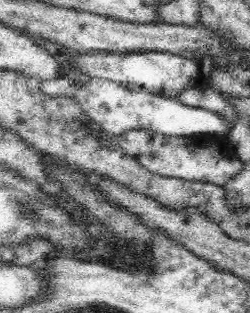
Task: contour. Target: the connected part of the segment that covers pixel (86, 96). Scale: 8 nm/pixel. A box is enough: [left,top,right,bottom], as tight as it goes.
[42,69,231,137]

